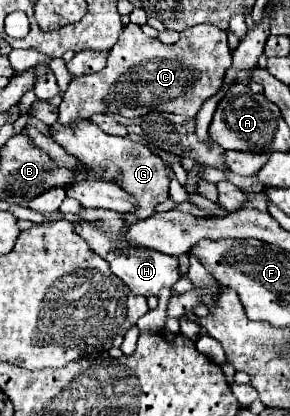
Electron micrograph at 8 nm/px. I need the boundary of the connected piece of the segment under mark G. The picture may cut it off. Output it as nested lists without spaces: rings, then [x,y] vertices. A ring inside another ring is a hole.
[[[88,119],[74,121],[72,125],[62,125],[62,123],[56,121],[50,127],[50,135],[58,145],[62,145],[80,163],[86,163],[86,165],[108,165],[108,161],[116,161],[116,165],[120,165],[120,181],[118,181],[118,185],[138,201],[136,217],[140,217],[140,219],[150,217],[154,213],[154,207],[158,203],[162,203],[164,199],[168,199],[170,173],[168,173],[164,161],[158,155],[154,155],[146,145],[136,143],[130,137],[106,135],[100,127],[96,127]]]

